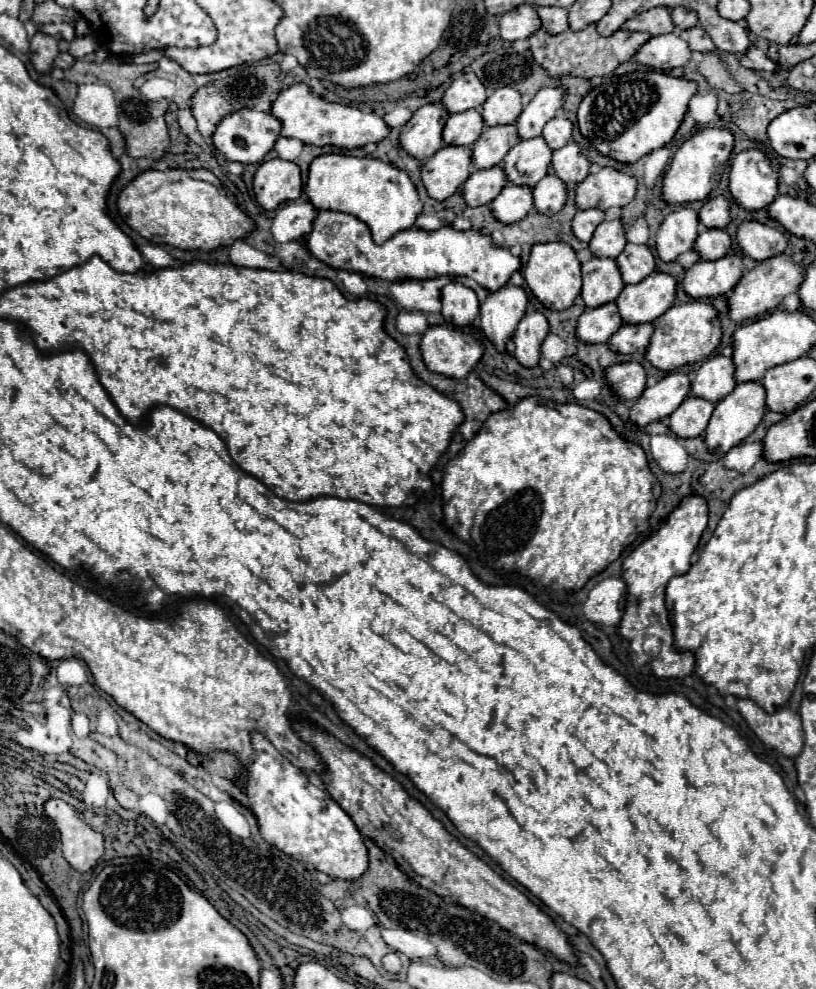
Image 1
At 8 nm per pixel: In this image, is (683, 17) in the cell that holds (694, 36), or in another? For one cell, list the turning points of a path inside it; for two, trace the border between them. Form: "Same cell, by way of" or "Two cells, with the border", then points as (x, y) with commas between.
Two cells, with the border (678, 29), (684, 30), (698, 25)

